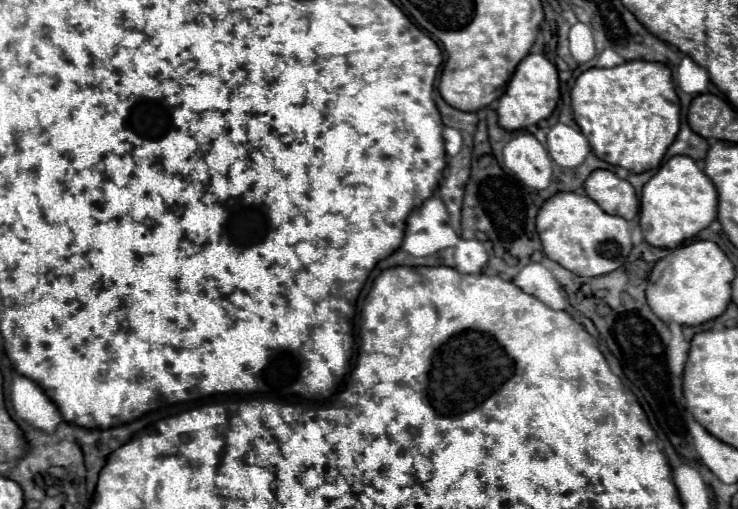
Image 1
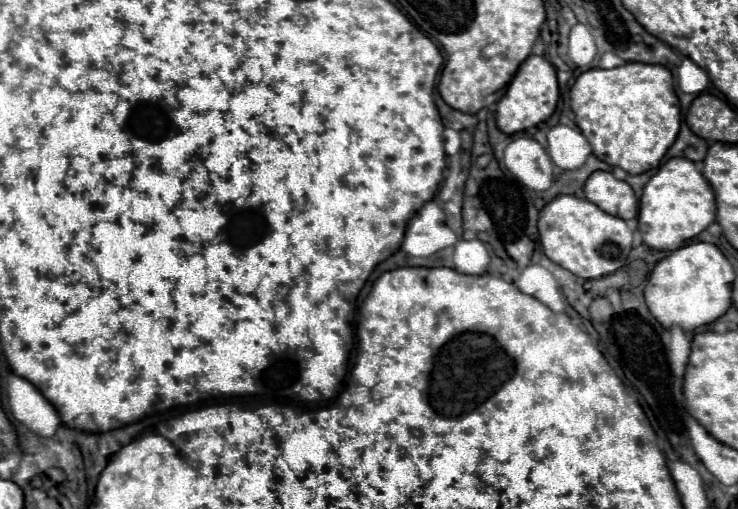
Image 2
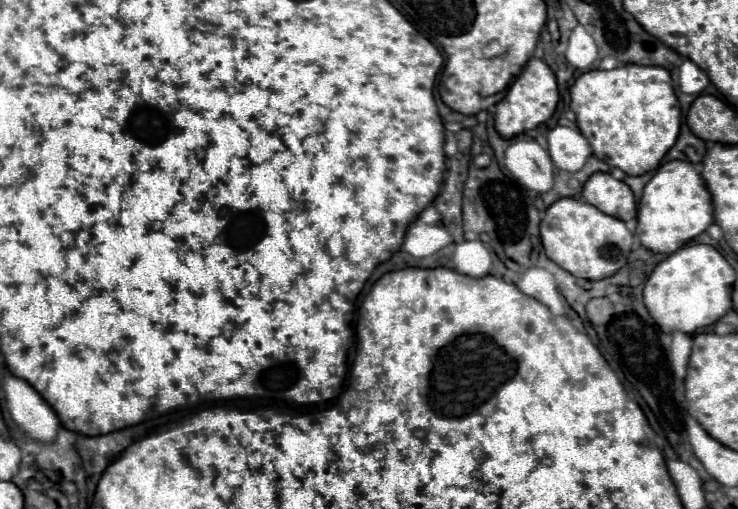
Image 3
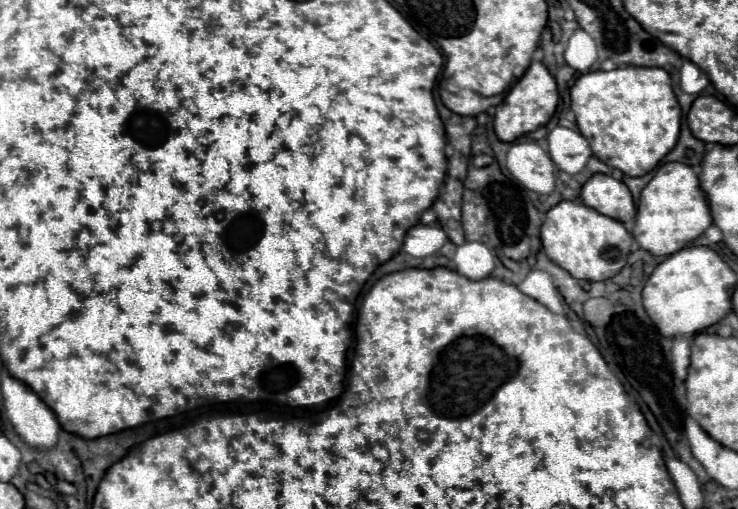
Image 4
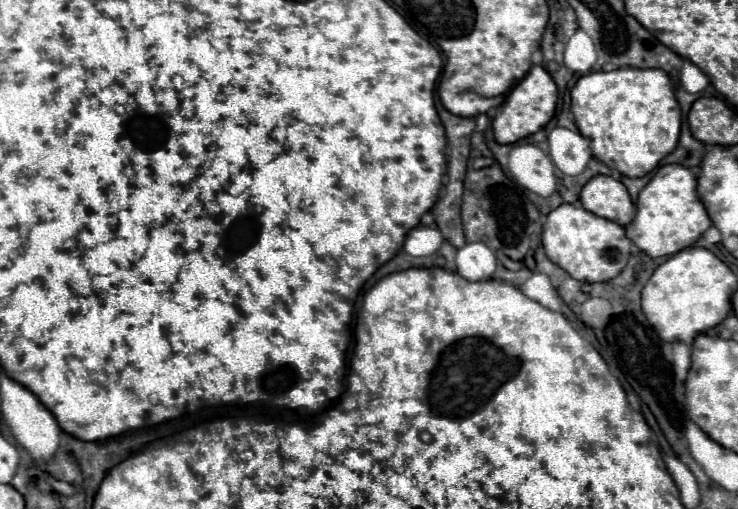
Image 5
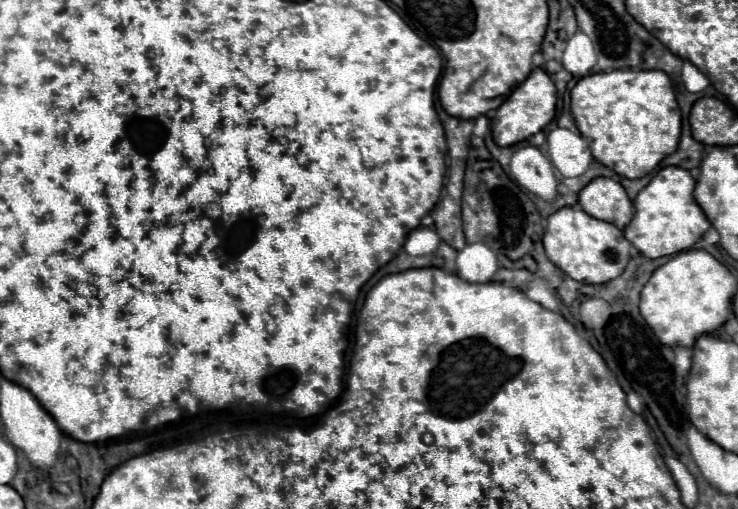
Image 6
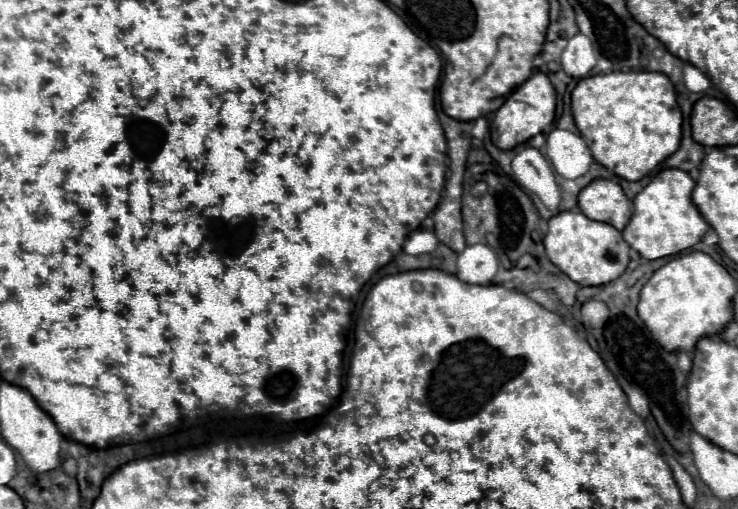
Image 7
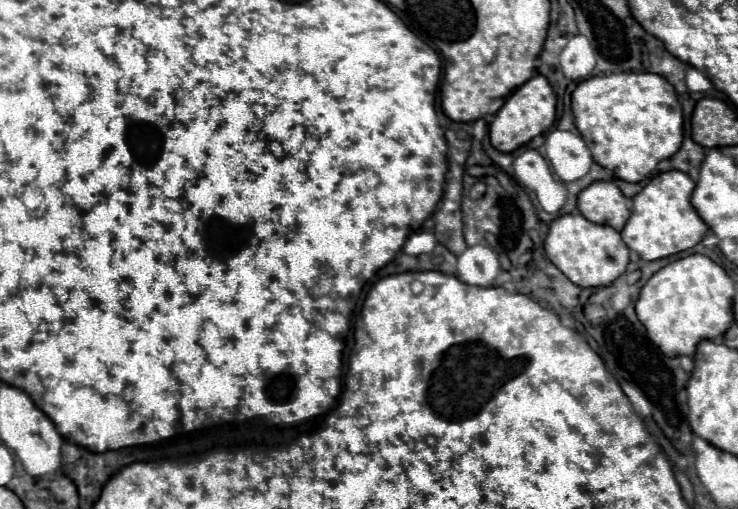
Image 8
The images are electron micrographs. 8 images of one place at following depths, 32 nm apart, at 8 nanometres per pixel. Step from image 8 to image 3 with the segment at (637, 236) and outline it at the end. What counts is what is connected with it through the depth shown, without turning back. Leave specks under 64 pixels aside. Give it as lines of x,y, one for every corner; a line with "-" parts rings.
670,160
658,168
652,180
644,186
644,194
638,204
638,226
642,246
656,254
670,254
702,234
708,224
714,222
712,196
706,182
696,168
686,160

